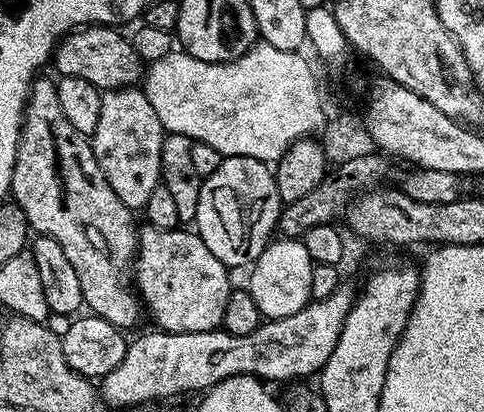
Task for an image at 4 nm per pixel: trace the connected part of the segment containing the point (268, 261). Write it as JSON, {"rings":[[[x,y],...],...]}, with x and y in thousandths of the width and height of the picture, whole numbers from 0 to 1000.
{"rings":[[[576,573],[554,587],[514,663],[519,677],[506,684],[506,694],[519,706],[523,728],[531,728],[531,748],[545,774],[605,767],[605,757],[622,757],[622,748],[645,731],[638,680],[647,680],[647,638],[638,612],[630,612],[630,592],[616,578]]]}

